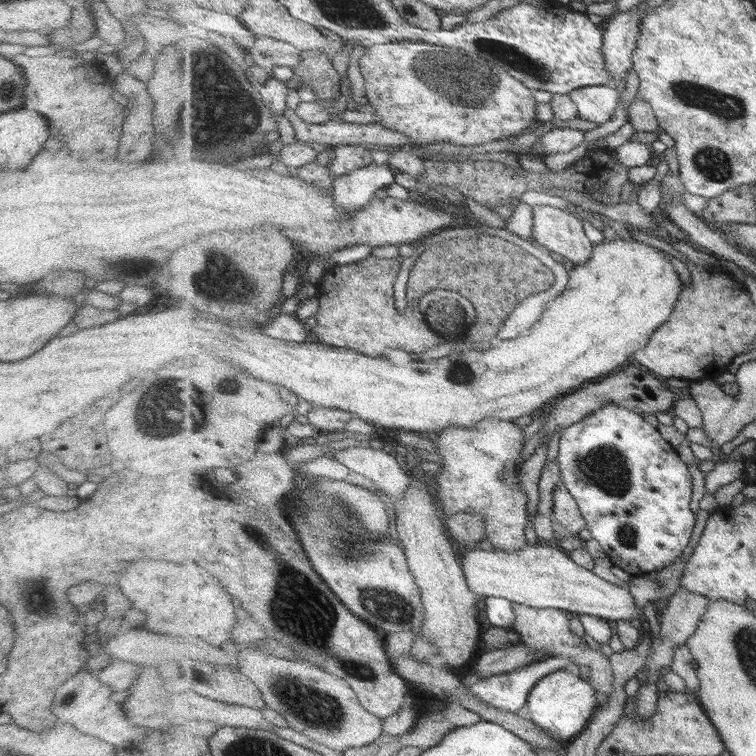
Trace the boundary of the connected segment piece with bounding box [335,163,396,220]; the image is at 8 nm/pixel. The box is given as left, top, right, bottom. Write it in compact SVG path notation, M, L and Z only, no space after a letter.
M376 164L359 168L358 170L355 170L354 172L351 172L350 174L338 177L335 180L335 197L337 200L337 203L339 204L339 207L341 208L341 211L347 216L346 219L349 219L349 216L357 210L360 210L361 208L364 208L367 204L370 204L372 200L374 200L378 195L383 194L383 191L388 187L392 186L396 182L396 174L394 174L394 170L392 170L392 167L390 167L389 164Z

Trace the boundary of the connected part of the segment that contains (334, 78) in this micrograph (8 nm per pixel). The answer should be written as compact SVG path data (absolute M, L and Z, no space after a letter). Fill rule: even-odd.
M303 51L303 61L294 68L302 86L311 86L319 96L318 102L326 104L342 96L342 76L332 63L331 56L320 51Z

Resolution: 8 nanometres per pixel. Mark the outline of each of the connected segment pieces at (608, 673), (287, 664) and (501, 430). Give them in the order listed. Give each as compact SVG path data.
M515 603L515 609L518 619L516 619L516 625L512 629L521 635L521 638L524 639L524 645L532 647L536 652L546 652L548 655L543 660L568 657L573 662L566 668L568 670L577 671L576 668L580 668L580 666L588 666L591 670L591 683L600 692L608 695L615 691L616 675L611 659L608 659L594 642L575 635L571 627L572 615L569 612L557 608L532 608L530 605L518 603Z
M244 648L240 658L242 658L244 672L259 685L268 706L286 718L287 726L306 734L316 743L322 743L328 748L345 754L345 750L348 748L363 747L375 743L382 735L386 734L383 719L363 705L352 685L347 680L320 668L317 664L305 661L290 662L288 659L271 654L268 656L266 650L258 652L258 650L250 650L250 648Z
M487 418L468 428L449 428L440 432L436 441L442 458L442 472L436 475L438 486L437 497L443 506L443 513L450 518L454 513L478 513L487 520L488 540L496 549L507 551L520 550L528 546L526 526L530 524L528 512L528 496L520 483L520 470L525 461L520 460L520 452L524 450L524 427L518 427L513 422L501 418Z

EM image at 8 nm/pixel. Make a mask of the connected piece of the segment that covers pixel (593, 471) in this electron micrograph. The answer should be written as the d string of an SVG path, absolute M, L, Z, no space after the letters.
M610 406L610 408L602 408L596 412L589 414L582 422L573 427L566 428L561 438L561 453L559 456L559 465L561 468L561 481L570 489L570 492L579 502L583 515L588 521L588 529L592 532L592 536L602 543L609 557L617 566L623 568L632 576L642 576L649 572L659 571L662 568L672 566L678 558L684 554L684 550L690 546L692 536L694 536L694 528L696 528L696 515L692 506L694 500L694 478L690 472L690 466L680 458L677 448L668 442L660 429L652 426L642 413L628 410L628 408Z

